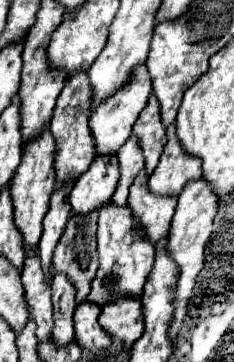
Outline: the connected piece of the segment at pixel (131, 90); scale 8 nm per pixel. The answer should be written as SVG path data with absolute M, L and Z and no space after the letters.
M141 65L141 67L135 69L133 77L115 95L111 95L105 103L101 103L95 109L95 115L91 115L89 127L91 127L93 141L95 141L95 153L97 153L97 157L117 155L119 147L123 147L123 143L127 143L127 139L131 137L133 123L135 123L137 115L143 111L149 95L151 95L151 79L149 79L149 73L147 73L145 65Z

